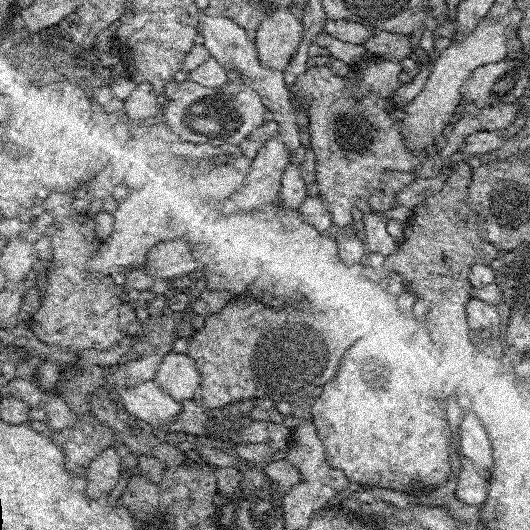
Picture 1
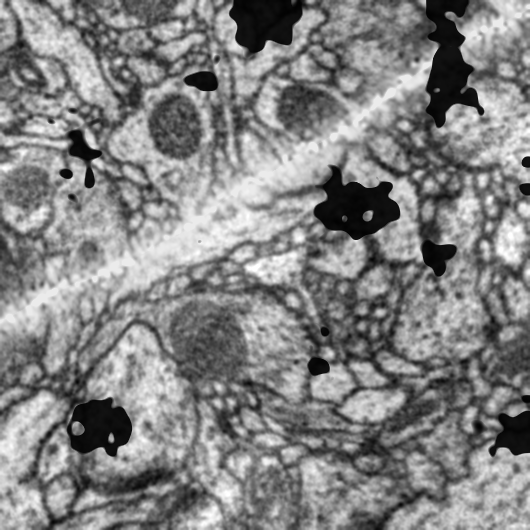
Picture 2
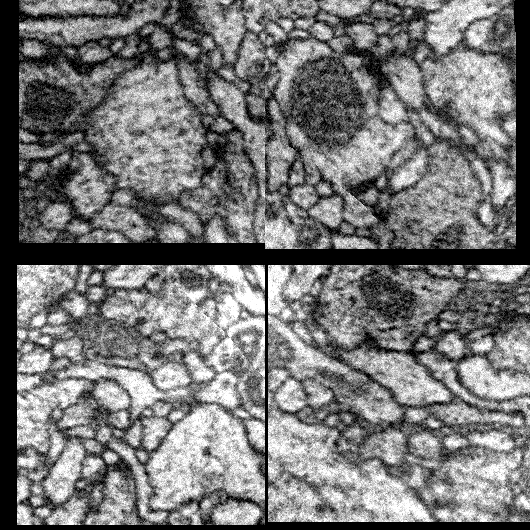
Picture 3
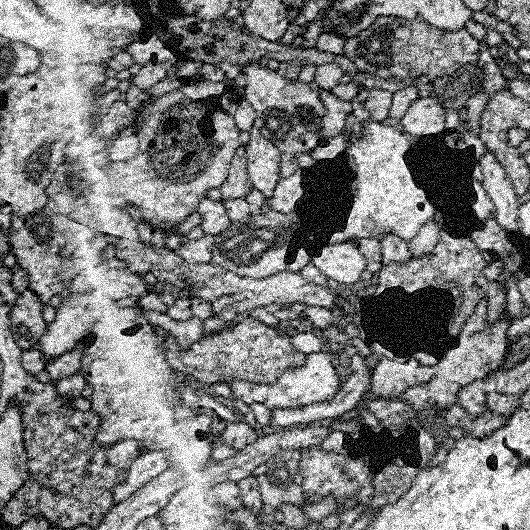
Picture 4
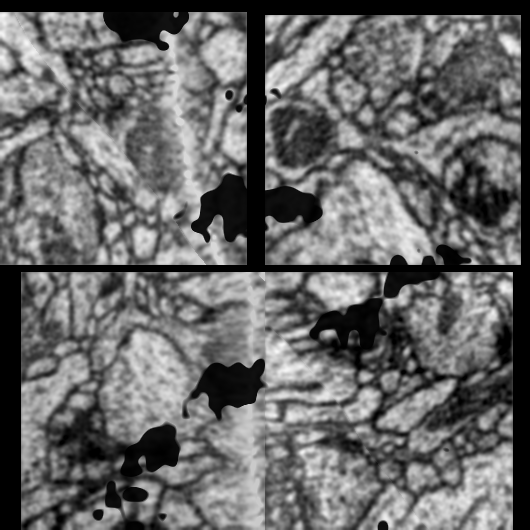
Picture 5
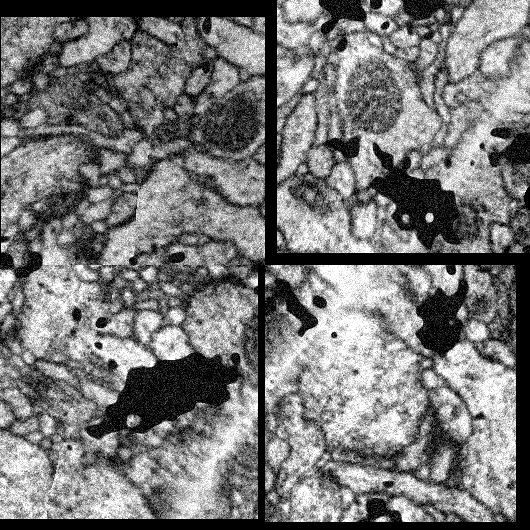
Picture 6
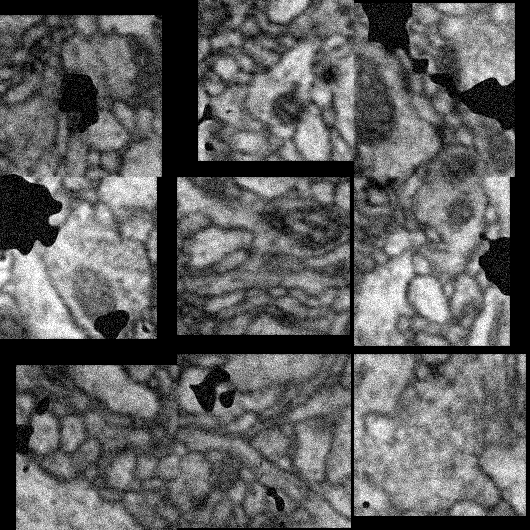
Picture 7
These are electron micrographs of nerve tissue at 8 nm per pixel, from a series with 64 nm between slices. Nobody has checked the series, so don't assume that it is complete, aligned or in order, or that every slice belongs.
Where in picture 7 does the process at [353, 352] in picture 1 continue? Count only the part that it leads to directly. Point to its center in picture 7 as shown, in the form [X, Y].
[378, 373]

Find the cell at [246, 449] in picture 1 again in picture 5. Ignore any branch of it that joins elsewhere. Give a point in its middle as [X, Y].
[307, 438]

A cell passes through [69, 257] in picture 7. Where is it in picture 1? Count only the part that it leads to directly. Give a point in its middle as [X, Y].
[80, 309]

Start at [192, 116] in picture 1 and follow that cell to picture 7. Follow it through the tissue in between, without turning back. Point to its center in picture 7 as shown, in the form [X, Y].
[277, 97]

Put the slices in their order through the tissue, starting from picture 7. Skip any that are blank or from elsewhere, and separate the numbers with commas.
7, 4, 3, 5, 6, 2, 1

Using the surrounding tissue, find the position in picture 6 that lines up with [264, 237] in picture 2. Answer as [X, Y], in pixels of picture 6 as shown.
[252, 250]

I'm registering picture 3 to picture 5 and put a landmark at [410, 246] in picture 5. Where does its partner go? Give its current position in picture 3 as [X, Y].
[169, 473]

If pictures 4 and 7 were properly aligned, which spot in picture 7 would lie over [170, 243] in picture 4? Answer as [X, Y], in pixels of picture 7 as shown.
[376, 197]

